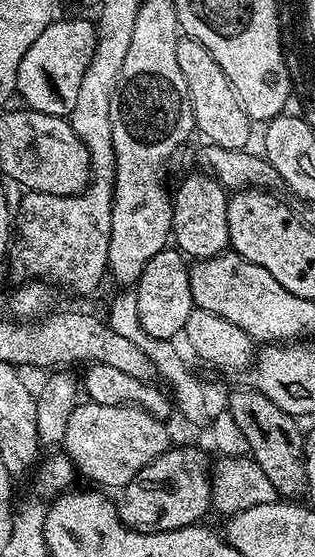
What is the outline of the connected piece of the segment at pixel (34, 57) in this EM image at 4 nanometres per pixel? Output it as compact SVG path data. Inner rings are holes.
M54 18L47 29L39 33L35 45L23 53L23 61L19 61L16 94L25 98L24 106L31 111L68 117L75 109L79 85L83 82L83 73L87 73L87 65L91 65L96 44L97 28L92 18Z

